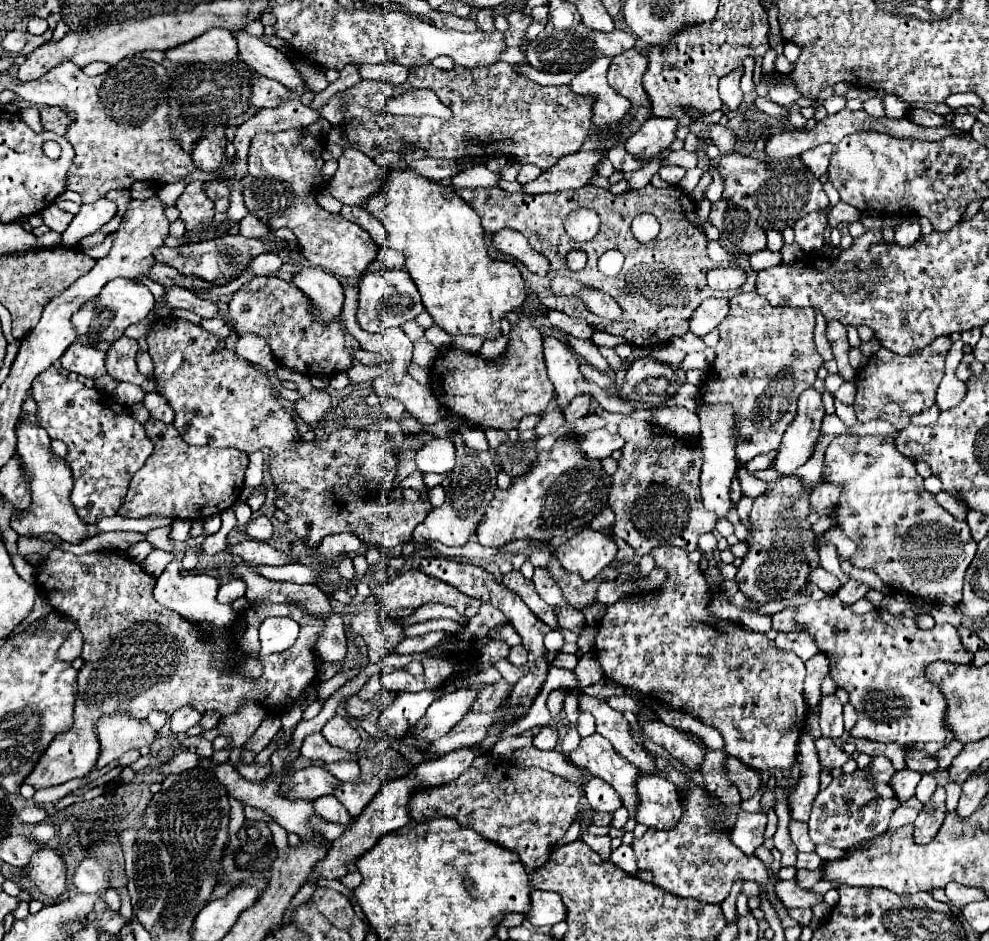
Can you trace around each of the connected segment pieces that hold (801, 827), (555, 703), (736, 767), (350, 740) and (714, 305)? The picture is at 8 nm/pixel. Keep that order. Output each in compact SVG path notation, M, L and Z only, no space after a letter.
M791 821L789 825L789 833L791 833L791 841L795 843L797 851L815 851L815 845L811 843L809 835L807 835L807 823L801 821Z
M557 689L557 691L549 693L549 697L547 697L547 709L549 709L549 713L551 713L553 719L559 719L563 699L565 699L565 691L563 689Z
M727 757L723 765L725 765L727 781L739 789L741 799L749 799L759 791L761 775L757 775L755 771L749 771L749 767L745 767L741 761L737 761L733 757Z
M335 715L331 717L325 727L321 729L321 735L331 743L331 745L337 745L341 749L347 749L347 751L357 751L359 745L361 745L361 737L357 733L355 727L351 727L351 723L341 717L341 715Z
M705 299L689 319L689 331L695 335L707 335L721 323L727 315L729 301L727 299Z

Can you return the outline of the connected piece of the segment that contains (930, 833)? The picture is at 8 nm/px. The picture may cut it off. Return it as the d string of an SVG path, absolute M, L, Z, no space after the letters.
M939 787L933 795L933 799L929 803L923 805L921 815L915 819L913 827L913 841L917 845L927 845L933 841L933 837L939 831L939 825L943 823L943 815L945 813L945 789Z

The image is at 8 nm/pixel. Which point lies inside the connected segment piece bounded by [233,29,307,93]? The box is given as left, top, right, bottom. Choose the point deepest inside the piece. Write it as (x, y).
(255, 52)

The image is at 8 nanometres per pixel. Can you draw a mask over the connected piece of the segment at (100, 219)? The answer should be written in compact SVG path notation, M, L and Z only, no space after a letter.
M99 199L95 203L81 205L81 211L73 217L71 225L61 237L63 243L69 247L75 247L83 237L99 231L105 223L109 223L115 217L115 211L117 211L115 203L107 199Z

